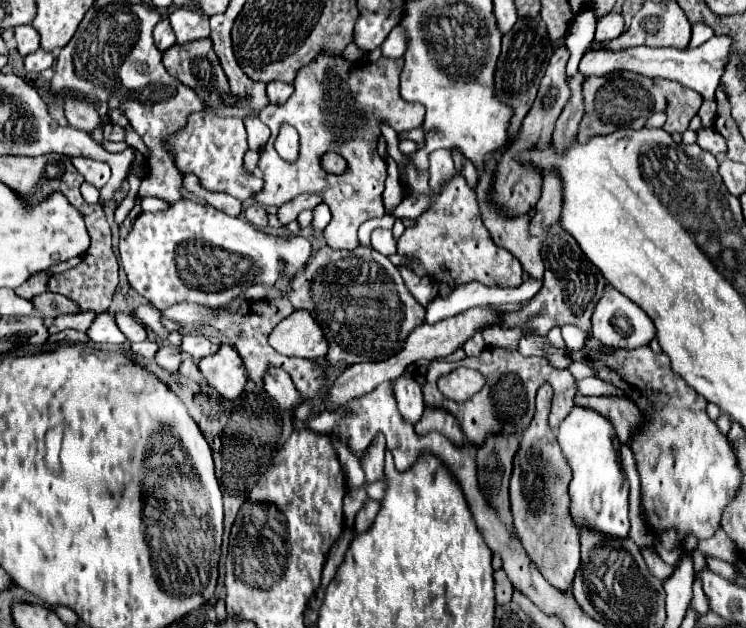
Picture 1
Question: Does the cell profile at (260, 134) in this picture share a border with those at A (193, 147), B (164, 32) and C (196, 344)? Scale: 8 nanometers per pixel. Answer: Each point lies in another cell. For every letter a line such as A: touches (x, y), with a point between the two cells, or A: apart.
A: touches (246, 134)
B: apart
C: apart

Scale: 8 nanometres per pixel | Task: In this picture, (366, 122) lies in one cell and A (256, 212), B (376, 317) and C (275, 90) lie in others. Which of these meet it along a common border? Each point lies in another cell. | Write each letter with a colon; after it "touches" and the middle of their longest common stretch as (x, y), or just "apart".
A: touches (260, 203)
B: touches (341, 249)
C: touches (287, 99)

